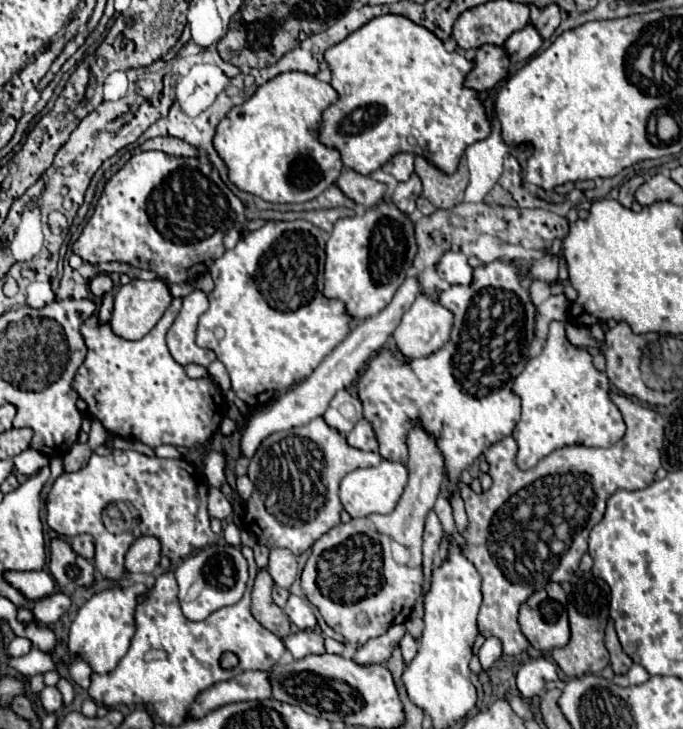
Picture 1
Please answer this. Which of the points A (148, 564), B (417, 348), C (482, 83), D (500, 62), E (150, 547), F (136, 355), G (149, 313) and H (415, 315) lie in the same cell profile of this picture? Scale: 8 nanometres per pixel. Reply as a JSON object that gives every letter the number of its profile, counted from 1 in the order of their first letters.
{"A":1,"B":2,"C":3,"D":3,"E":1,"F":4,"G":5,"H":2}

